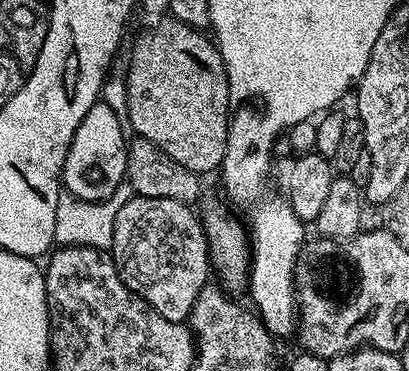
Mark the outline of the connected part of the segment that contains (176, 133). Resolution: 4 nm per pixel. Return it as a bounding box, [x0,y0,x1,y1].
[124,17,228,177]

